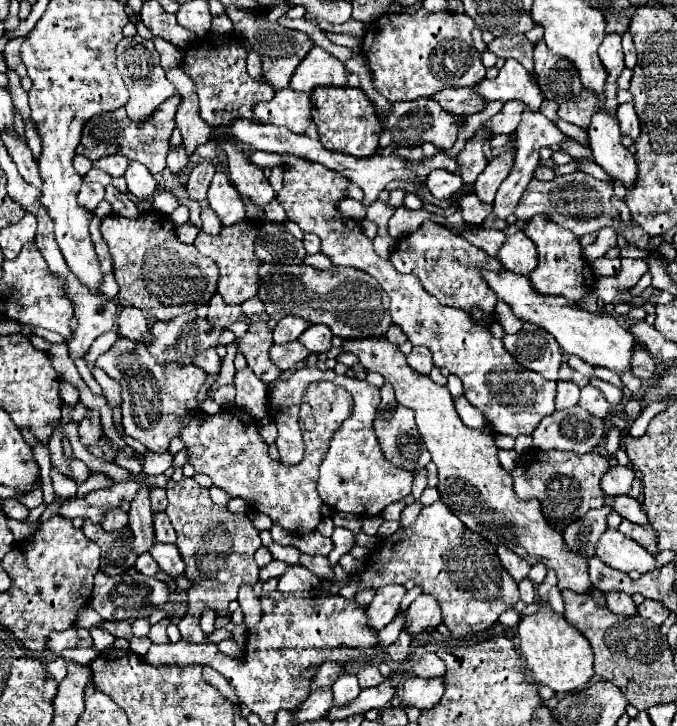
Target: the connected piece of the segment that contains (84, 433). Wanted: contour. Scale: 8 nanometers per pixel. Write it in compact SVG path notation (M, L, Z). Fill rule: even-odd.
M88 410L86 418L82 422L78 422L78 434L80 434L80 442L84 446L98 444L98 438L100 438L100 410Z

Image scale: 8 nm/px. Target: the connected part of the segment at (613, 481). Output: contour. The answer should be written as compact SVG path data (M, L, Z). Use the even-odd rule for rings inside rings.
M614 466L602 476L600 486L604 494L618 496L618 494L628 494L632 480L634 480L634 470L630 466Z

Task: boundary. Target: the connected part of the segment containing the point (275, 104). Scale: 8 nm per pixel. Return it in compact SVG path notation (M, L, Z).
M280 88L270 102L258 104L254 114L260 122L286 126L292 132L304 134L306 126L312 122L310 94L296 92L292 88Z

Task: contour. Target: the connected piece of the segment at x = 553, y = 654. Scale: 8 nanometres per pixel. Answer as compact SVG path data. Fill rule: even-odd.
M540 600L540 608L532 616L522 616L518 624L518 638L520 638L520 650L526 658L526 666L534 678L536 684L550 686L558 694L574 692L590 682L594 676L592 670L592 648L588 638L578 632L572 624L566 622L564 616L558 616L552 612L550 604Z

